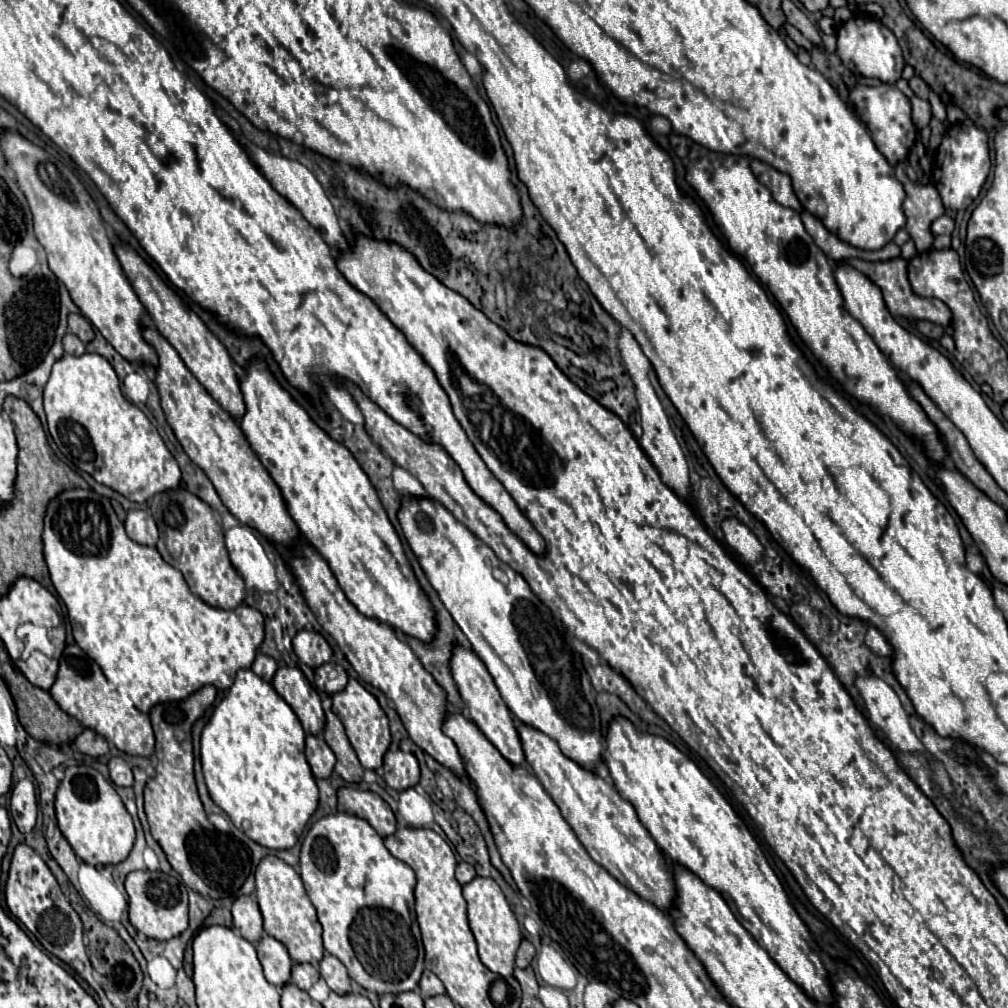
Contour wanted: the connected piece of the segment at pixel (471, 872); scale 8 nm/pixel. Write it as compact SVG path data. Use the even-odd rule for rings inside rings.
M460 862L458 864L458 868L456 868L456 880L460 884L468 884L474 876L476 876L476 870L474 870L472 864L468 864L468 862Z

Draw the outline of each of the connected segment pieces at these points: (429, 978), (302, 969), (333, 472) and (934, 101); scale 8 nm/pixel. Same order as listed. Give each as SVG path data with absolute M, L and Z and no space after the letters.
M424 970L422 978L420 978L420 990L422 990L424 998L436 996L436 994L446 994L446 988L440 982L440 978L434 972L430 972L430 970Z
M294 964L292 966L292 984L296 984L300 990L308 990L318 980L318 968L312 964Z
M252 362L248 366L246 378L240 380L240 388L246 402L246 414L240 420L240 428L246 434L246 440L280 486L288 512L298 524L304 540L328 562L348 600L368 618L388 624L406 636L414 634L414 638L430 642L434 630L438 630L438 626L434 626L434 606L430 606L430 598L426 598L426 592L416 580L402 542L390 524L374 486L354 456L310 420L306 410L276 382L264 362Z
M930 92L930 96L928 96L928 102L930 102L930 106L932 106L932 116L944 122L947 117L946 106L942 104L942 100L938 98L938 94L936 94L936 92Z

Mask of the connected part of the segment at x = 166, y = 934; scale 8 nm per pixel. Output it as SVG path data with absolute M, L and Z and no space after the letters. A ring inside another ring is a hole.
M136 870L126 876L126 892L128 892L128 918L130 924L144 936L156 940L168 940L178 936L188 926L188 894L184 882L178 878L164 874L160 870Z

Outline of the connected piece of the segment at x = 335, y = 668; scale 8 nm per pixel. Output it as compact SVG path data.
M328 662L320 668L316 668L314 686L318 690L324 690L328 694L336 694L336 692L342 692L346 688L346 682L348 682L346 670L336 662Z

